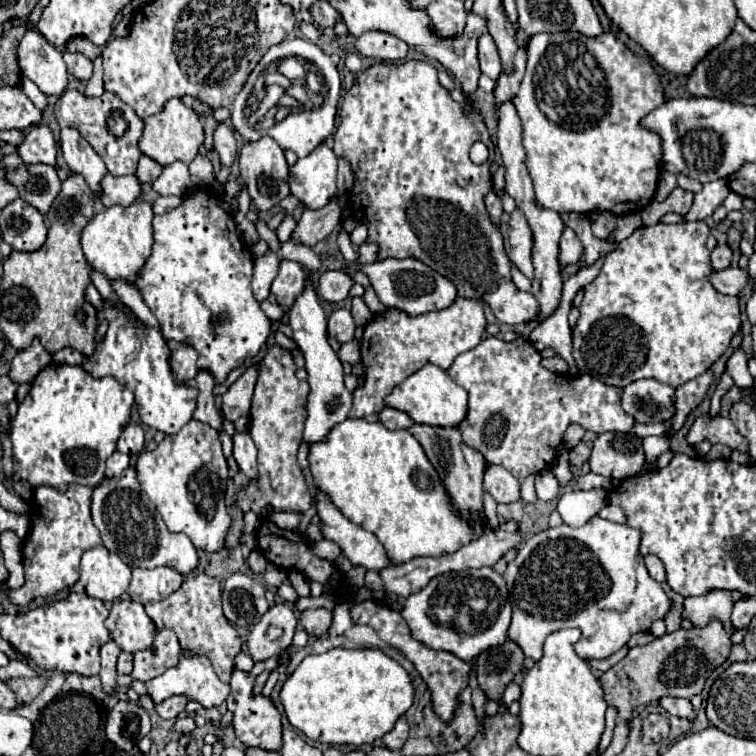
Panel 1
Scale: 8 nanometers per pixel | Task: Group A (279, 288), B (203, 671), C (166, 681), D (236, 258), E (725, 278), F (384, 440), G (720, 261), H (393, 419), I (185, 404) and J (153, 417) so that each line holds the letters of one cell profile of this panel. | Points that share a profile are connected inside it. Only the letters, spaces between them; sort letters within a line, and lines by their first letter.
A
B C
D
E
F
G
H
I J

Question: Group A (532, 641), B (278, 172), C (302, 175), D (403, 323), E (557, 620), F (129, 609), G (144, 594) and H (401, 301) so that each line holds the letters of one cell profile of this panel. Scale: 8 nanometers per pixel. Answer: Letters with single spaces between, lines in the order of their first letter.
A E
B
C
D
F
G
H

